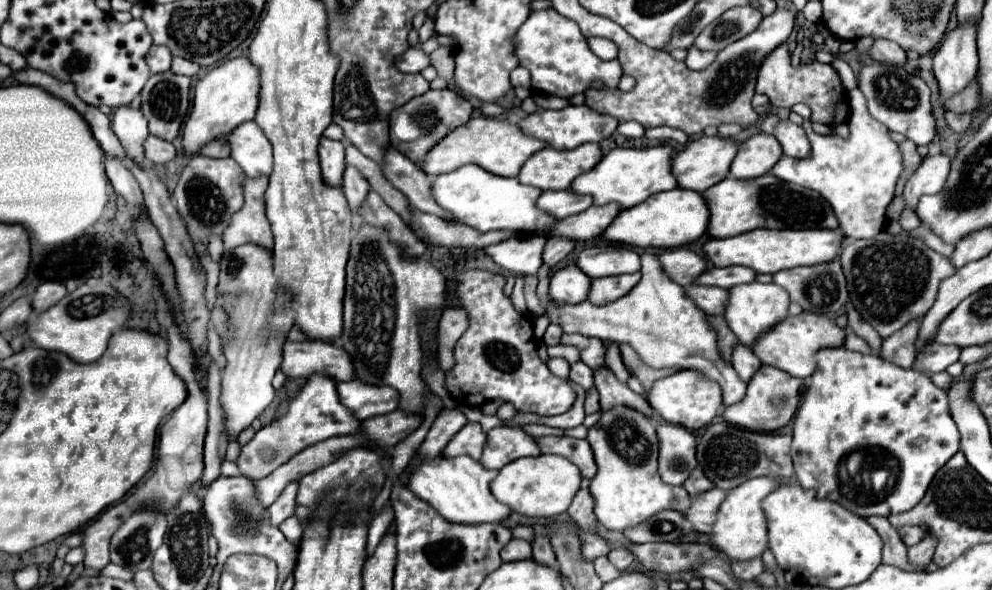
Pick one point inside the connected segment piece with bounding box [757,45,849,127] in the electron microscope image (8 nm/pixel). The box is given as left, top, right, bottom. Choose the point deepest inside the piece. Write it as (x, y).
(817, 85)

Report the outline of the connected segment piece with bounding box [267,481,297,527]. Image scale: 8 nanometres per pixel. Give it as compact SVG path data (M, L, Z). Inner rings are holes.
M289 483L283 493L277 497L277 501L267 509L269 511L269 519L271 519L271 525L281 525L287 517L293 515L297 503L295 503L295 493L297 493L297 483Z

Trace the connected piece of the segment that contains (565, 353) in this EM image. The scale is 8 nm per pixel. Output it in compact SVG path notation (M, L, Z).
M559 343L559 345L553 345L553 347L547 347L547 353L549 353L549 357L561 357L561 359L565 359L569 365L581 361L581 353L573 345Z

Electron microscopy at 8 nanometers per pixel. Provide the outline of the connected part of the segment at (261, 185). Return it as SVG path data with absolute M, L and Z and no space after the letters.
M243 177L241 187L245 203L237 213L233 213L227 229L223 231L223 243L227 249L233 249L243 243L257 243L271 249L273 233L265 217L263 201L267 177Z

